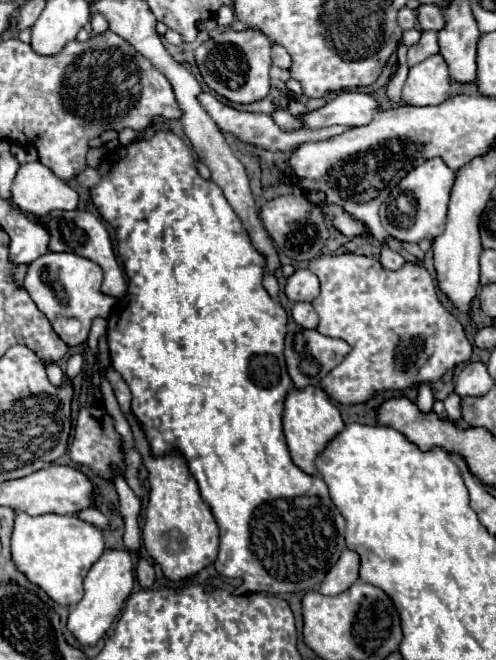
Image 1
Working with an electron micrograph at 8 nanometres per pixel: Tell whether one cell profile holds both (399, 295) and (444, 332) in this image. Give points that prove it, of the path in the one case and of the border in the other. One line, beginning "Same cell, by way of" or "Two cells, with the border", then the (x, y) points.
Same cell, by way of (441, 320)

